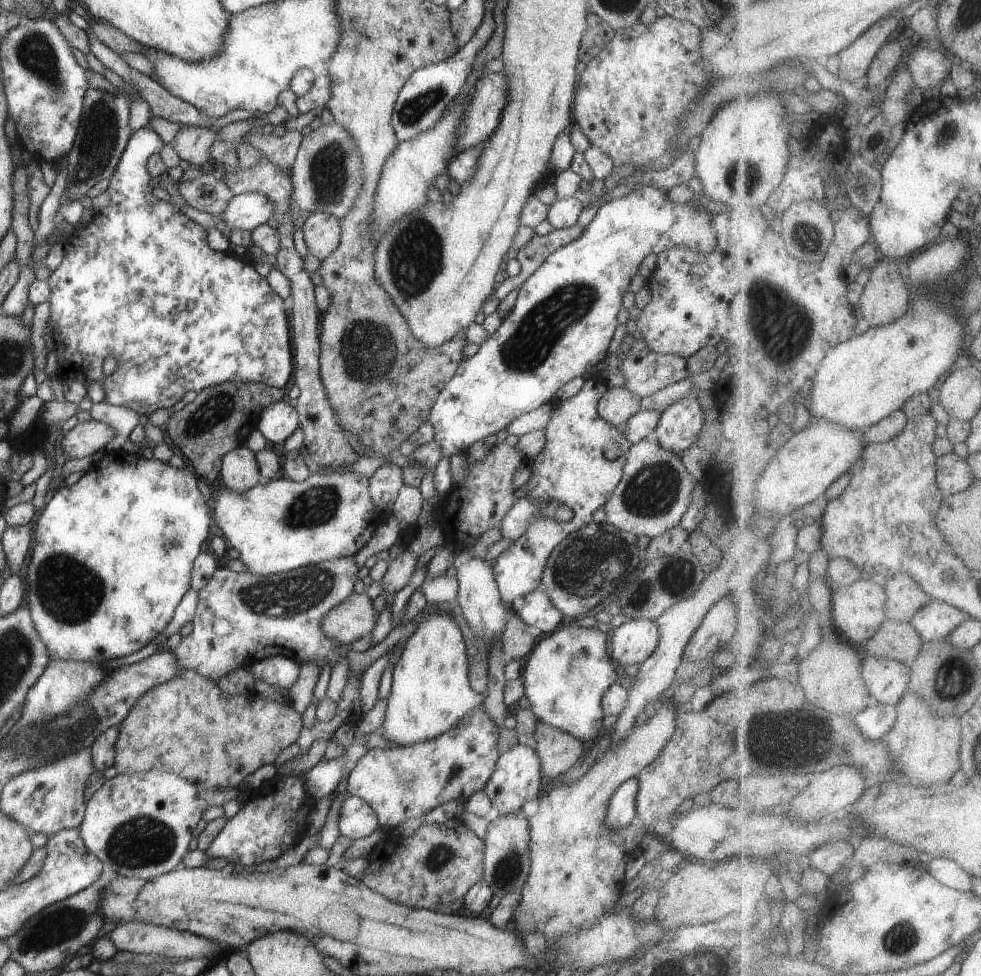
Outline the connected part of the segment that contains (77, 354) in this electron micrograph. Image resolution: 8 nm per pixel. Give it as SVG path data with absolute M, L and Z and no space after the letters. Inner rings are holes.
M149 126L142 127L130 135L124 152L118 161L116 170L109 176L110 183L107 193L110 195L110 204L97 213L91 223L86 227L76 226L75 231L63 242L65 257L47 281L50 285L51 303L48 322L55 322L61 330L60 350L57 354L59 375L65 384L68 381L78 381L86 387L94 382L99 382L104 388L105 397L103 402L109 405L126 406L138 414L152 414L160 408L172 411L172 406L182 400L182 396L188 390L200 392L208 386L214 386L223 382L260 383L284 389L290 382L293 372L293 354L291 351L290 329L288 316L282 307L283 300L270 286L266 277L261 276L255 269L254 264L244 262L242 257L236 257L232 252L215 251L207 241L207 231L202 225L191 220L184 211L172 202L163 201L156 197L150 186L153 176L148 170L148 159L164 146L160 136L151 130ZM108 356L117 360L114 370L110 375L104 372L104 360Z

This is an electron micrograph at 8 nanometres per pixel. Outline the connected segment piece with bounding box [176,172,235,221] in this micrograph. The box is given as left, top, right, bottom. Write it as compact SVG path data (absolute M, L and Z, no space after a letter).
M212 172L193 180L176 182L185 202L196 210L213 215L215 221L220 221L221 214L235 195L232 189L228 188L225 180L215 178Z

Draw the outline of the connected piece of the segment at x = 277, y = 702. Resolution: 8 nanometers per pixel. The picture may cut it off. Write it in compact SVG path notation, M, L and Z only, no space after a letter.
M181 670L170 682L155 686L141 696L121 722L119 739L115 742L115 764L120 775L159 770L180 775L207 789L238 787L248 775L265 764L276 762L284 748L297 742L303 729L302 715L294 710L288 693L276 698L232 696L222 692L216 682L196 671Z

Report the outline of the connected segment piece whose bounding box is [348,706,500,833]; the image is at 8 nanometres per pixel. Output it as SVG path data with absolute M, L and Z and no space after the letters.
M481 706L467 712L452 728L437 737L421 743L394 747L393 749L370 749L350 774L348 792L350 796L360 797L376 813L380 829L391 833L404 821L417 819L441 804L457 800L464 802L475 792L482 791L488 779L494 774L499 759L496 744L498 728Z

